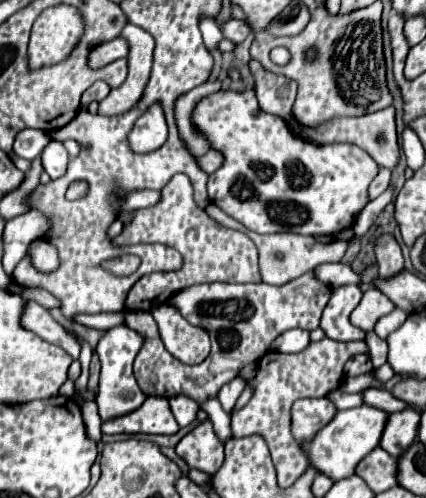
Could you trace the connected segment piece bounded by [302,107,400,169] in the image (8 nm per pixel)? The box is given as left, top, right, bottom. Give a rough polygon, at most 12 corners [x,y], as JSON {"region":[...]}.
{"region":[[394,107],[302,127],[314,143],[354,143],[380,167],[400,157]]}

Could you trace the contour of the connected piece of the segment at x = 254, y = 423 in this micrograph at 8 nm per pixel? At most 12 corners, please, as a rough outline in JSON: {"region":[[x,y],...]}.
{"region":[[320,339],[268,351],[254,397],[232,415],[234,437],[264,437],[278,479],[306,455],[290,433],[302,397],[338,389],[364,341]]}

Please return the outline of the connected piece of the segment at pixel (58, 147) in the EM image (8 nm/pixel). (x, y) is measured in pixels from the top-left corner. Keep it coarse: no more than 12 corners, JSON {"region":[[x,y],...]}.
{"region":[[56,139],[42,151],[44,171],[58,179],[66,173],[68,153]]}

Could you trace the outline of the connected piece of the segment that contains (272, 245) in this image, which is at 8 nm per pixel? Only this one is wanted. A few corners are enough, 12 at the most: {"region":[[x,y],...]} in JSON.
{"region":[[296,233],[246,235],[260,253],[262,281],[284,285],[320,263],[342,261],[330,245]]}

